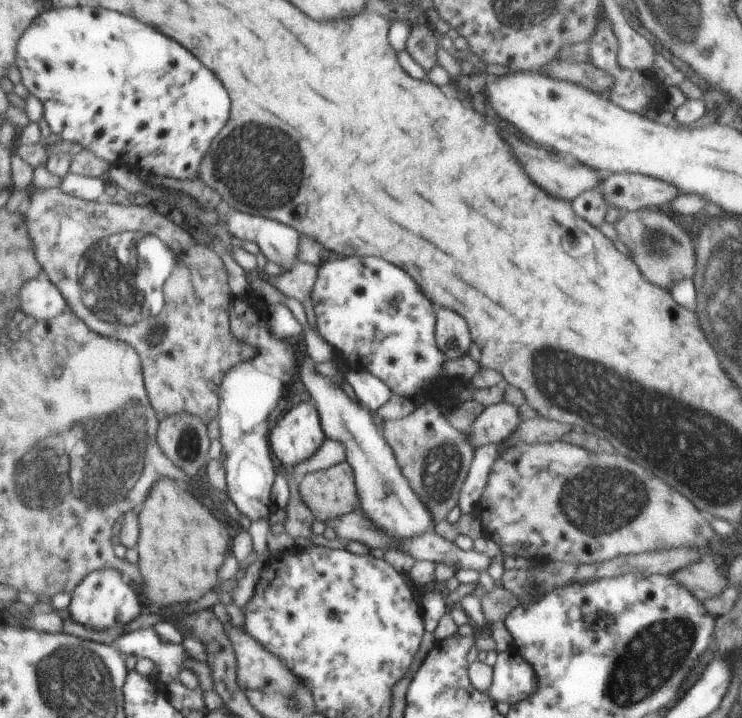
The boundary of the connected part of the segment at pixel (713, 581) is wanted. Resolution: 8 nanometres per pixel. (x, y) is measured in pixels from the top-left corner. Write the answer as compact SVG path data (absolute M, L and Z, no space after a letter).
M707 560L687 564L671 574L672 578L683 586L698 601L719 595L726 584L726 578L719 577L714 565Z

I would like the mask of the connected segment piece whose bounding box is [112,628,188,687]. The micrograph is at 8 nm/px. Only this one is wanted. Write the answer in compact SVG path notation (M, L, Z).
M154 628L123 633L112 644L124 654L151 658L159 668L158 680L163 687L180 680L181 664L188 658L183 644L163 642Z

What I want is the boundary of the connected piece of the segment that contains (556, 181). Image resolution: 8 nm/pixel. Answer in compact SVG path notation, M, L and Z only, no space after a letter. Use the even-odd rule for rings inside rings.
M503 132L502 135L507 140L507 144L511 146L512 153L518 158L519 164L526 170L529 179L534 182L535 186L543 188L544 191L550 193L551 196L557 196L559 200L573 200L577 198L579 192L593 189L593 186L597 184L597 174L595 174L593 170L589 170L589 168L585 168L585 166L577 170L577 168L573 166L575 172L569 172L569 170L565 168L565 164L563 164L557 156L553 156L553 152L547 152L545 148L541 147L537 150L535 144L521 142L521 140L519 140L517 136L513 136L513 134L511 134L511 136L505 136L505 132ZM571 174L575 174L575 176L571 176Z

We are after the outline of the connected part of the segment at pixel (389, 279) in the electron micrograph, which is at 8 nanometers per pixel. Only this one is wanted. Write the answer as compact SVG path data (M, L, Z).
M335 255L319 266L312 304L320 336L347 355L344 363L359 364L359 368L376 376L395 396L409 399L421 396L442 377L441 366L447 360L434 343L436 308L403 270L393 268L379 258Z

